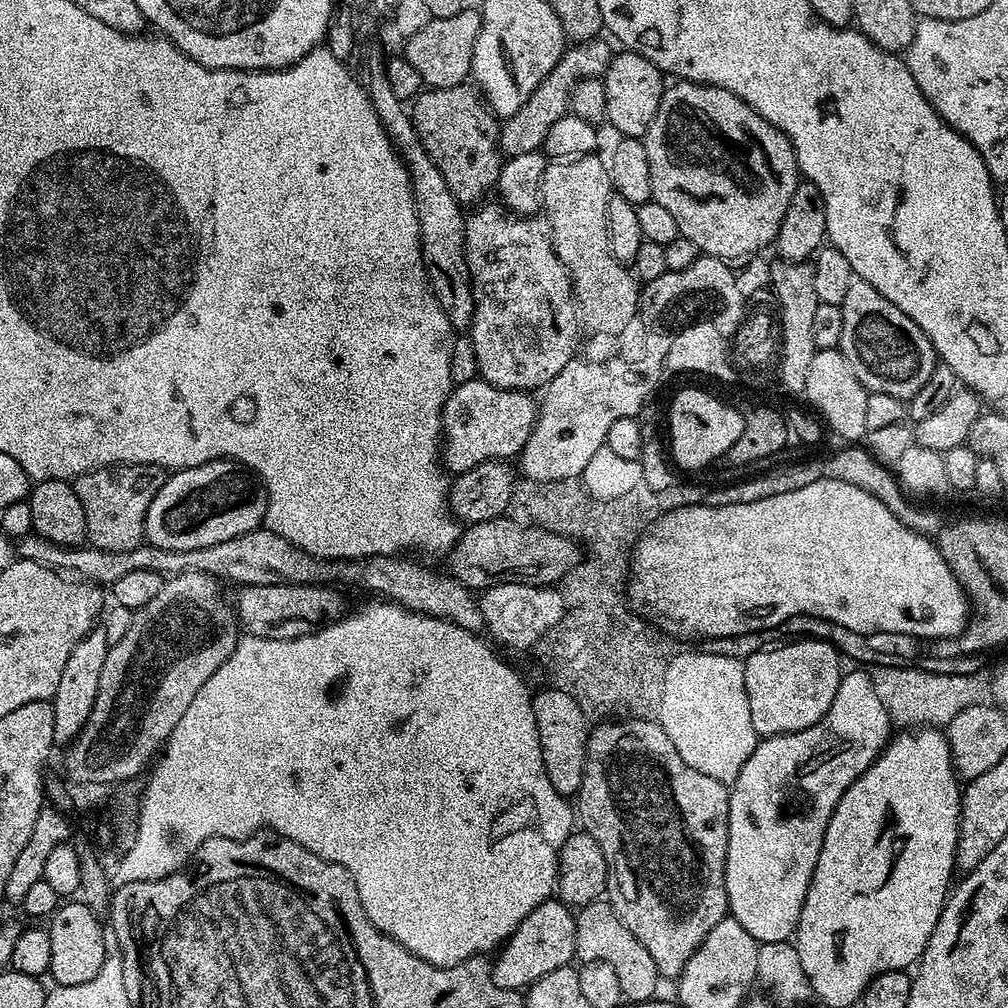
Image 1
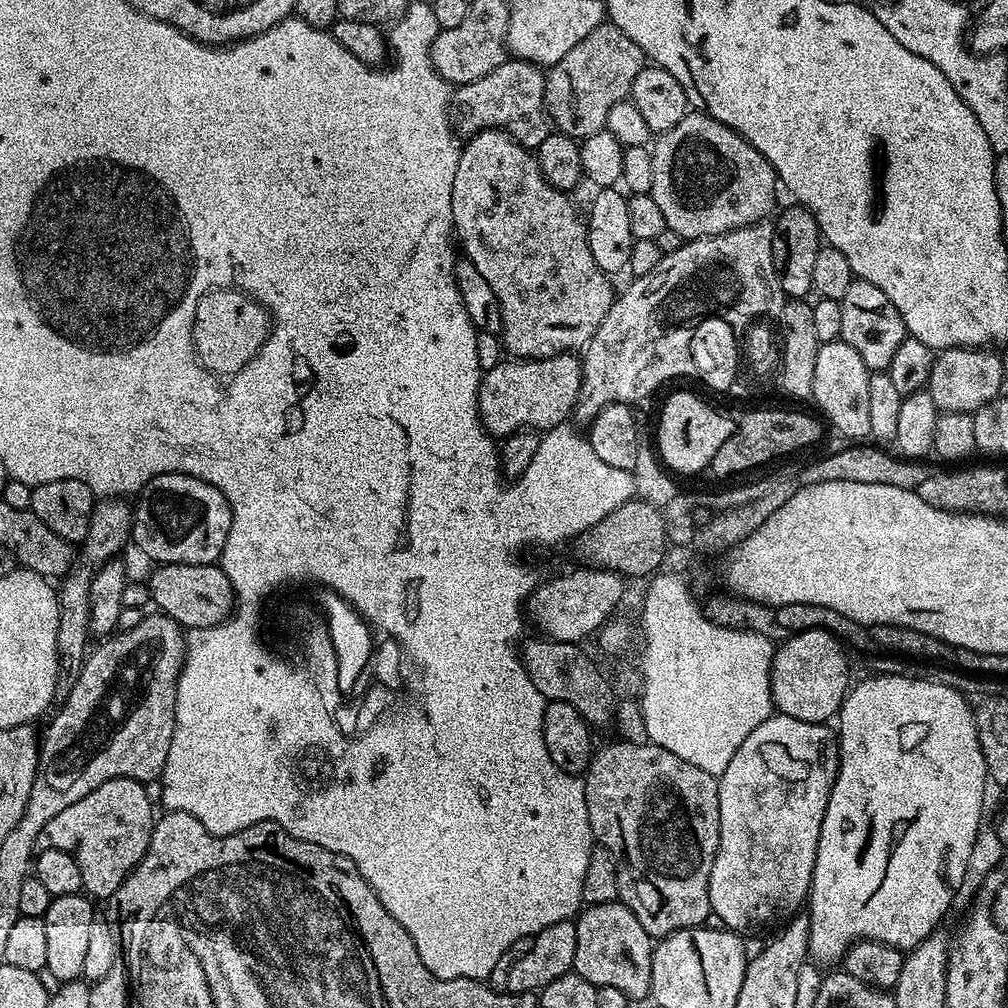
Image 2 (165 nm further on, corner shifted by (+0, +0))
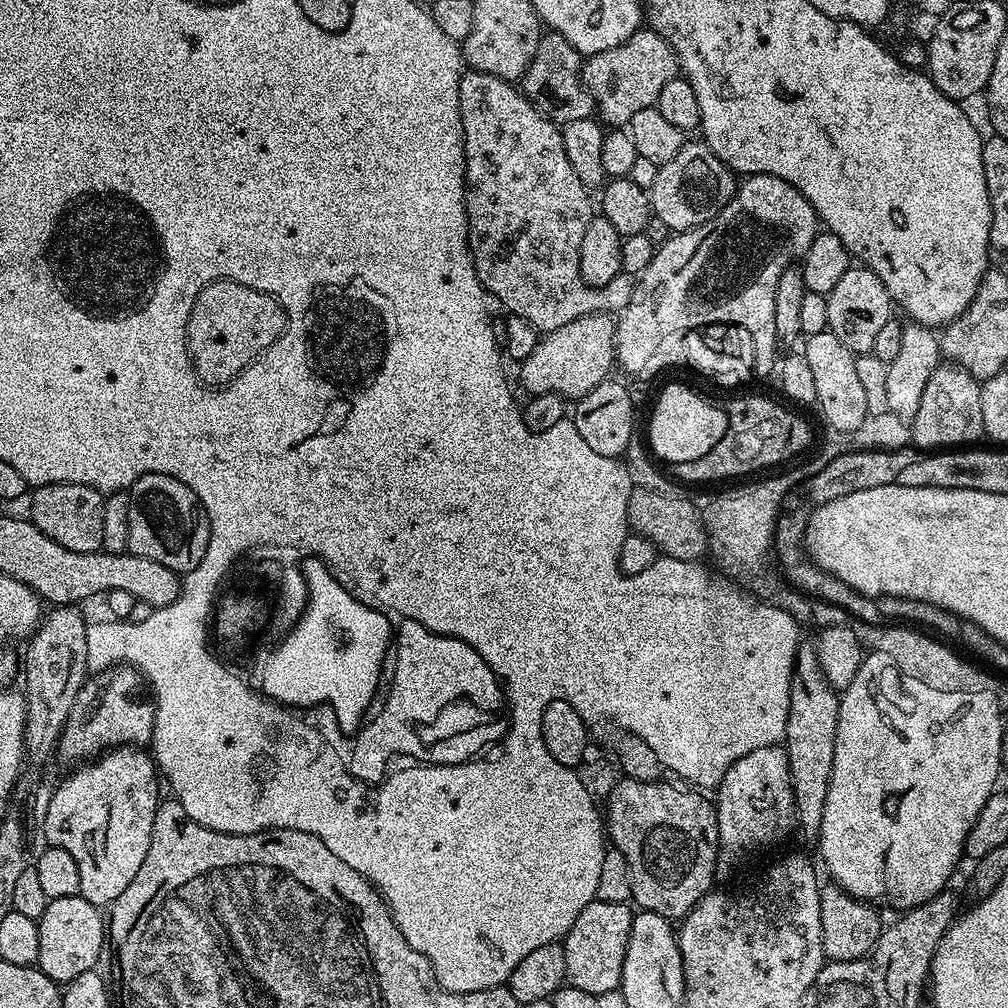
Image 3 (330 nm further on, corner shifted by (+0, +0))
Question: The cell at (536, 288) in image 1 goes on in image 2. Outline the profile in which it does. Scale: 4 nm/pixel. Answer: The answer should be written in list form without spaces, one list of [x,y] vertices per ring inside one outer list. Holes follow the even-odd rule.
[[[487,128],[485,132],[478,132],[461,147],[458,170],[454,174],[452,226],[455,235],[458,237],[458,244],[462,252],[462,247],[464,247],[463,255],[475,266],[478,274],[482,274],[482,278],[486,278],[490,290],[494,290],[494,294],[498,298],[502,310],[502,348],[509,357],[521,360],[541,360],[542,358],[557,356],[563,352],[575,353],[577,350],[583,349],[598,330],[598,326],[602,326],[602,318],[606,318],[606,314],[612,305],[614,291],[612,292],[612,284],[608,281],[611,280],[609,273],[601,270],[590,254],[586,220],[581,209],[579,212],[572,205],[572,198],[569,193],[558,190],[546,179],[540,169],[540,163],[536,161],[535,155],[529,149],[523,148],[521,144],[501,129]]]

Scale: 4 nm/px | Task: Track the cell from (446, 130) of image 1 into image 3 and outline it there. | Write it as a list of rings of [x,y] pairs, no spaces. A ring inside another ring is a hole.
[[[548,30],[543,33],[538,42],[538,50],[530,62],[530,66],[522,77],[522,91],[537,108],[550,111],[550,119],[557,126],[570,122],[578,122],[578,118],[592,116],[594,105],[592,95],[582,79],[582,57],[579,52],[562,38],[562,34]]]

